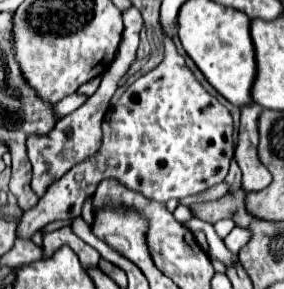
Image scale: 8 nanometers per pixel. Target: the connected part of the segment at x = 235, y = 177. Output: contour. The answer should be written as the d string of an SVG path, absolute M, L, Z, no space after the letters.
M233 160L233 164L231 164L231 168L229 168L229 174L227 174L225 182L229 184L229 194L241 190L241 170L239 170L239 166L235 164L235 160Z

